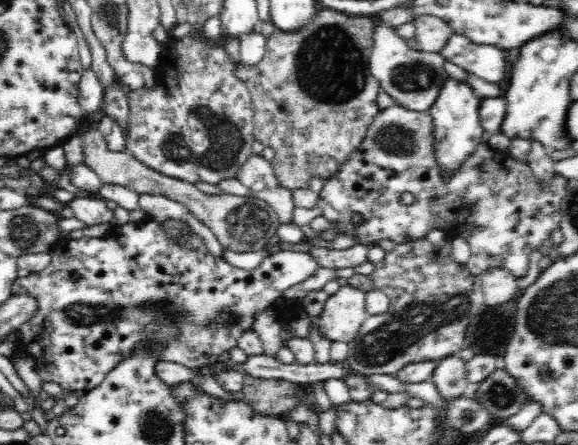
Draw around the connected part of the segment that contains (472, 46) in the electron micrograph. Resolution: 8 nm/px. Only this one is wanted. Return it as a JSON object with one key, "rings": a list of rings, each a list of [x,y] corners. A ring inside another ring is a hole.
{"rings":[[[451,34],[440,54],[468,73],[491,83],[508,79],[511,67],[507,63],[505,49],[494,45],[477,45],[464,35]]]}

